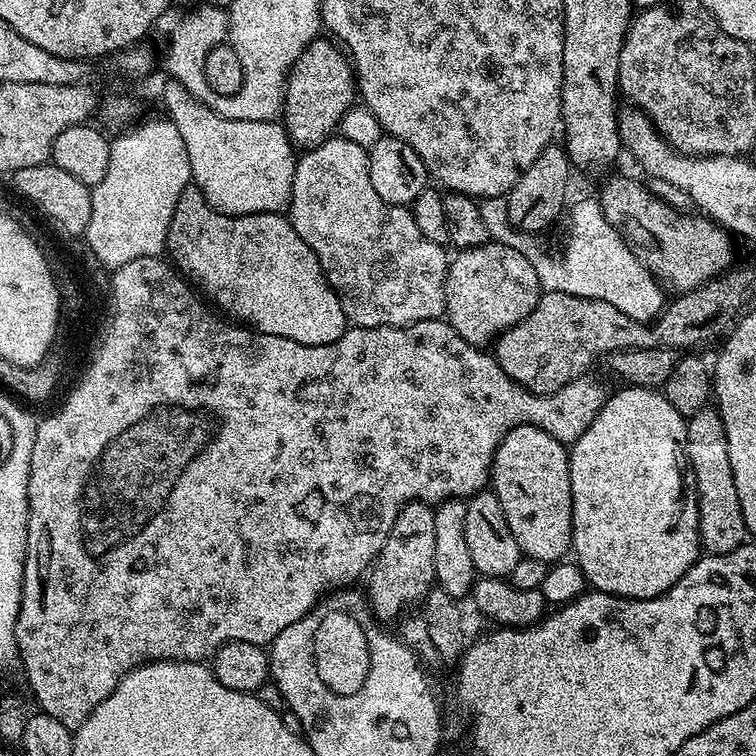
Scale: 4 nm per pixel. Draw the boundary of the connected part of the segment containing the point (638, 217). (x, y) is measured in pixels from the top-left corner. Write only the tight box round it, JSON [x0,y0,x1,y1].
[598,176,733,293]

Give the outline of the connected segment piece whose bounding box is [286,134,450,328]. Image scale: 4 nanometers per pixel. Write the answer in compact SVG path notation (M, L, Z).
M336 134L321 142L318 147L307 149L297 159L292 197L286 212L294 230L298 230L298 238L302 238L302 242L306 242L306 246L310 246L310 250L314 250L324 271L324 277L330 282L334 294L338 294L338 302L342 302L344 317L348 320L349 325L358 328L403 328L405 324L423 320L438 320L444 316L444 283L450 263L449 253L444 253L445 245L430 242L430 238L426 238L426 234L422 234L422 230L418 230L418 222L414 222L411 211L405 205L387 204L382 202L382 198L378 198L374 186L370 186L367 151L362 146L358 146L358 142L350 142L346 137Z

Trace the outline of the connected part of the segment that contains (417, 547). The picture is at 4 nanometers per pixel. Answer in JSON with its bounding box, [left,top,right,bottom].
[366,500,435,622]

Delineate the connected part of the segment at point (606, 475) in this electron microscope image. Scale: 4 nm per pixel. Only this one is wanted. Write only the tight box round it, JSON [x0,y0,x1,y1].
[568,386,702,600]

